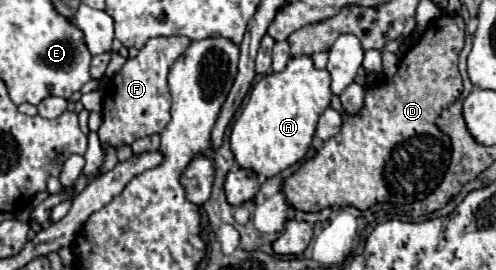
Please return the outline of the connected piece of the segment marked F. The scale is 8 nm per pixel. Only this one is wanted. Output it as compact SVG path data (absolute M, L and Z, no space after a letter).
M149 38L135 58L127 58L123 68L107 82L103 98L103 124L99 128L101 144L133 144L137 138L161 134L171 120L171 96L167 90L167 72L171 64L187 50L189 38Z

